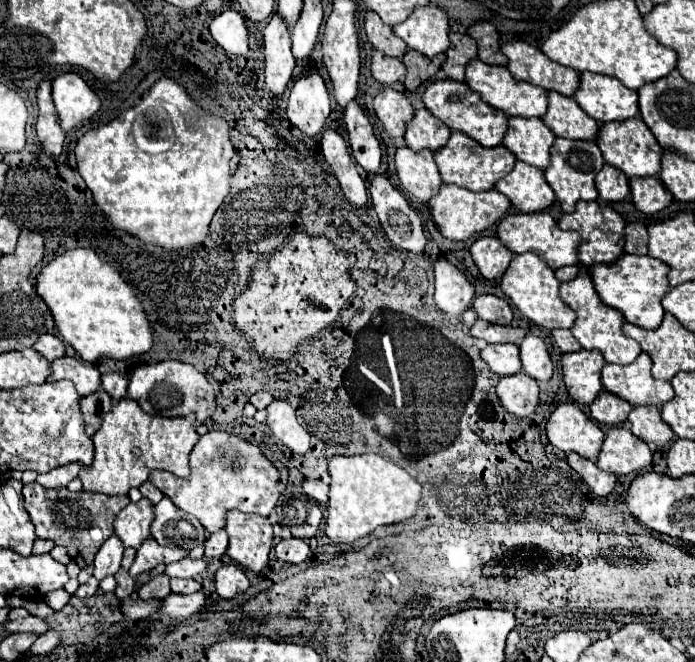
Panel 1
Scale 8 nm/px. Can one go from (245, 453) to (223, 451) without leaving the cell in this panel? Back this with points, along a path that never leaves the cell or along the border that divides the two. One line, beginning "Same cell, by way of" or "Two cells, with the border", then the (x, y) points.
Same cell, by way of (235, 446)

